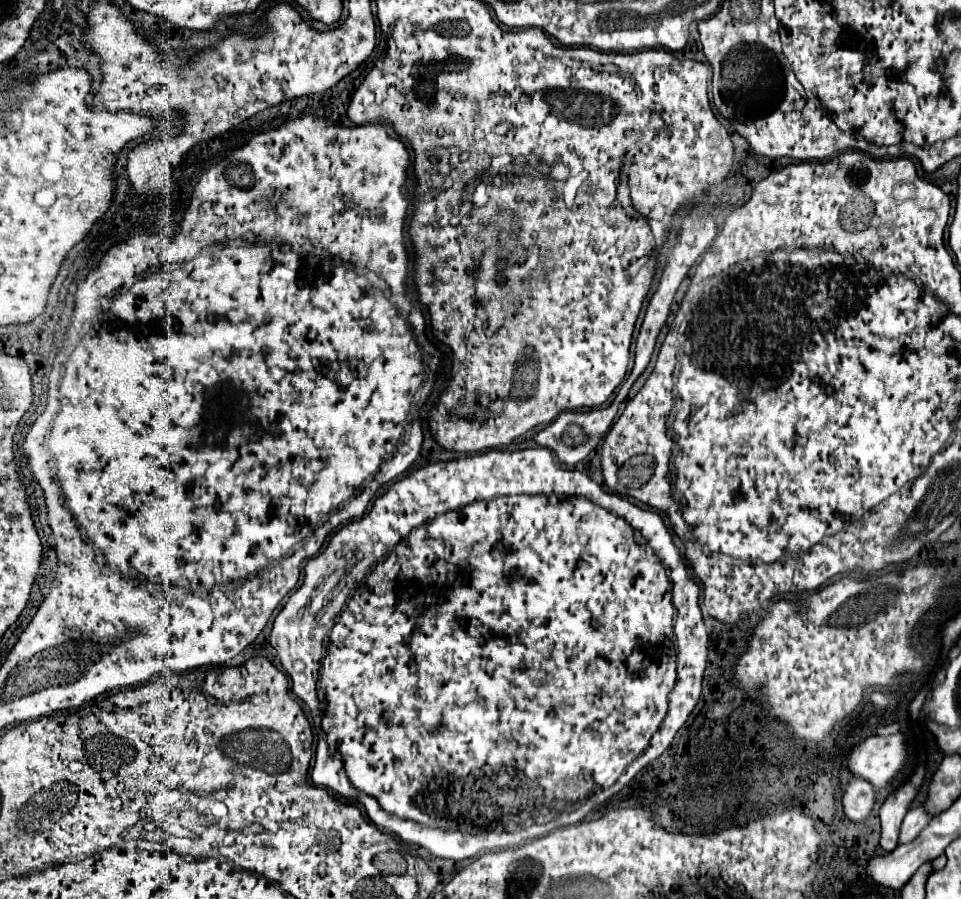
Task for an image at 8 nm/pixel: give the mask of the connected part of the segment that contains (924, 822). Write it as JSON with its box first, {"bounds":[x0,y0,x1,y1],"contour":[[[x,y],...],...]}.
{"bounds":[900,804,932,844],"contour":[[[924,804],[912,808],[912,810],[906,814],[904,822],[902,822],[900,844],[904,844],[904,842],[912,842],[912,840],[914,840],[914,838],[928,826],[930,820],[932,820],[932,814],[926,812],[926,806],[924,806]]]}

